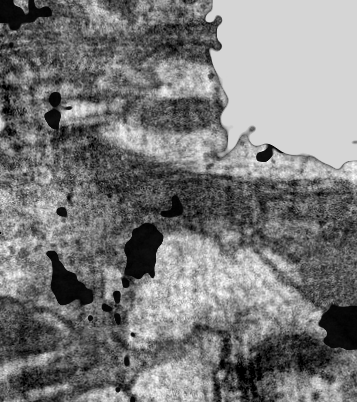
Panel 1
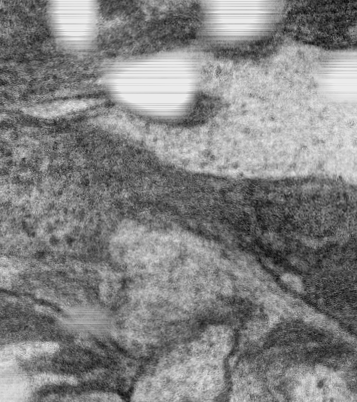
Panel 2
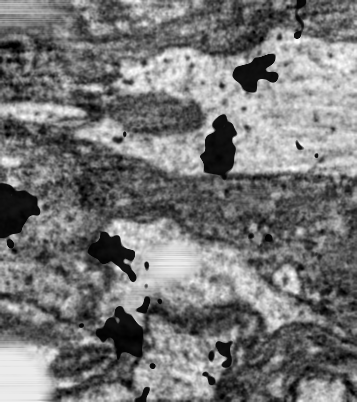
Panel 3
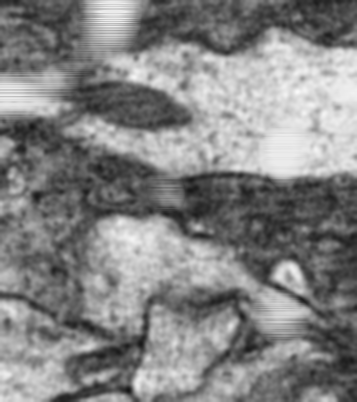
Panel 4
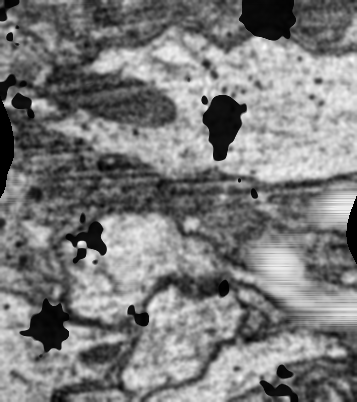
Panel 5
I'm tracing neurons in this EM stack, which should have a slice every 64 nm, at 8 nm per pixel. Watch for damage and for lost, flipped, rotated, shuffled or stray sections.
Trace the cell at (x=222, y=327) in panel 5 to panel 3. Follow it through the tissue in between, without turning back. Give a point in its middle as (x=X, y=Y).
(x=188, y=362)

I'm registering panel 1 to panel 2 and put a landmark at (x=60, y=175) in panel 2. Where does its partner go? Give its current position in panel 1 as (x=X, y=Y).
(x=62, y=188)

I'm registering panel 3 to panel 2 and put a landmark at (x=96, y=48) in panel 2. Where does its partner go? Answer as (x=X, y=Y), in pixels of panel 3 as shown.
(x=98, y=51)

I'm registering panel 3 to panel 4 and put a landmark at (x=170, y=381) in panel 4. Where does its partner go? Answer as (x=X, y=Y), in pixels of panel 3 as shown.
(x=175, y=381)

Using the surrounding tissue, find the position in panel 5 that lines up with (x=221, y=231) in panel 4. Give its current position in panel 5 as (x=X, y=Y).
(x=213, y=228)

